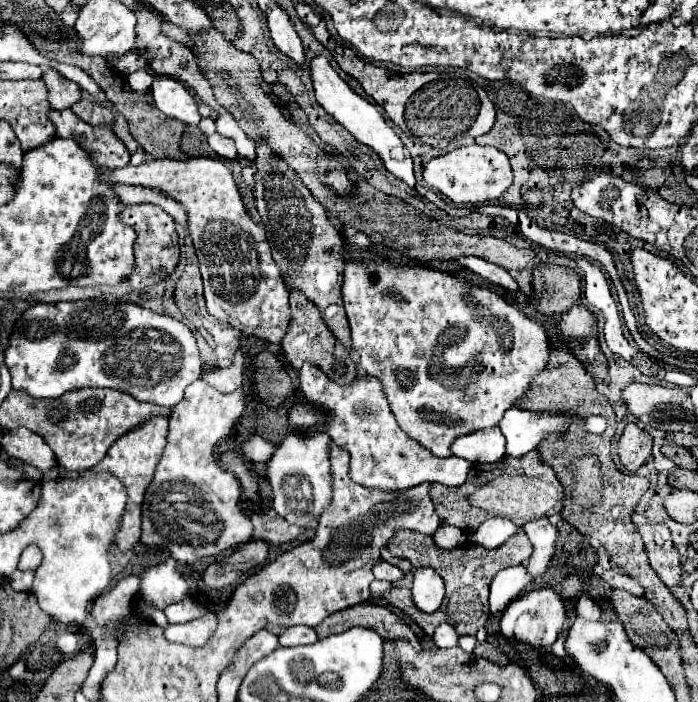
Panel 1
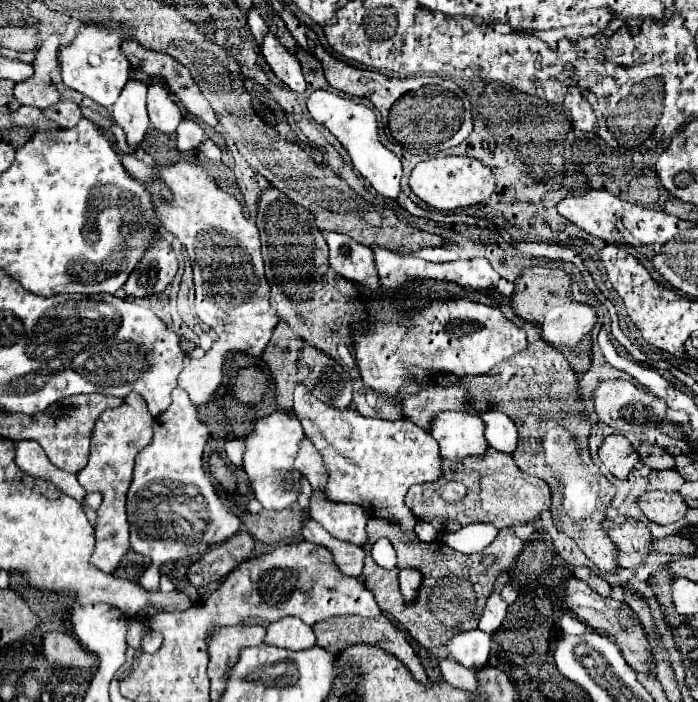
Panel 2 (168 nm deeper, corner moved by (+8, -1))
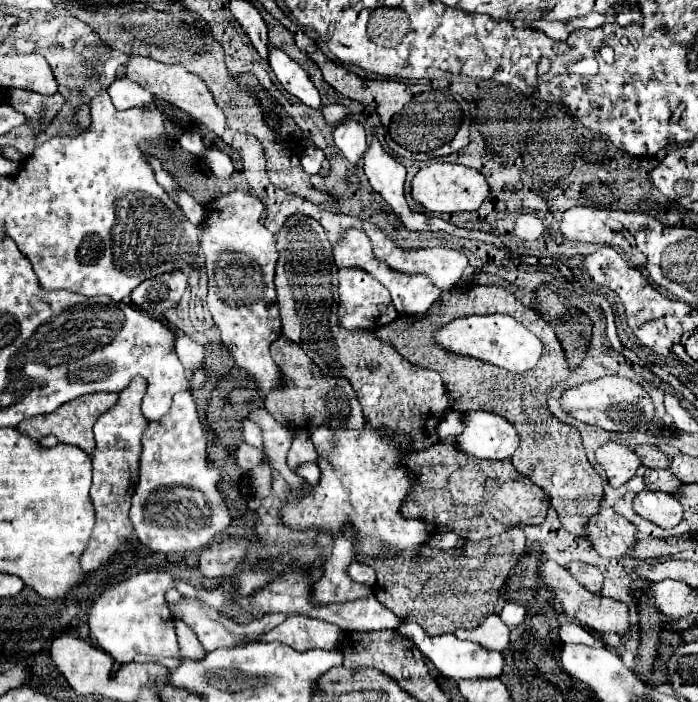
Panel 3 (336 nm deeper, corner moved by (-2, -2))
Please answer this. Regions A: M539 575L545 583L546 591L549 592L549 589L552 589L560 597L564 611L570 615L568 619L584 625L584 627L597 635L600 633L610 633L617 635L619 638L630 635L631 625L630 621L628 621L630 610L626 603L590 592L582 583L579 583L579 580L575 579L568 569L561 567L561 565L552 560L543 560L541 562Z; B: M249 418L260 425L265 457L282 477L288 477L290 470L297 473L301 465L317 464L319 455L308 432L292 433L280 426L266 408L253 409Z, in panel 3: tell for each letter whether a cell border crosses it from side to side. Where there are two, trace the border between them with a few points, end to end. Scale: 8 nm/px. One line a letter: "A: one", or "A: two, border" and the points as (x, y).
A: one
B: two, border (295, 434), (286, 453), (286, 464), (291, 469)

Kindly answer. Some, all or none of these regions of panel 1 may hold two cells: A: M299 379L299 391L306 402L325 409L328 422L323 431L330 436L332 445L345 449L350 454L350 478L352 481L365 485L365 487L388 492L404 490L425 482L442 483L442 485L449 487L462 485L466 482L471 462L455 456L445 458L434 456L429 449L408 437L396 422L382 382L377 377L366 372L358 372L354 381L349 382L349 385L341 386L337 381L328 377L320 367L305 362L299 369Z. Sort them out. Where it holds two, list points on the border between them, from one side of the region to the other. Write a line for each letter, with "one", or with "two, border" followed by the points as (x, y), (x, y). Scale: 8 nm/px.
A: one

